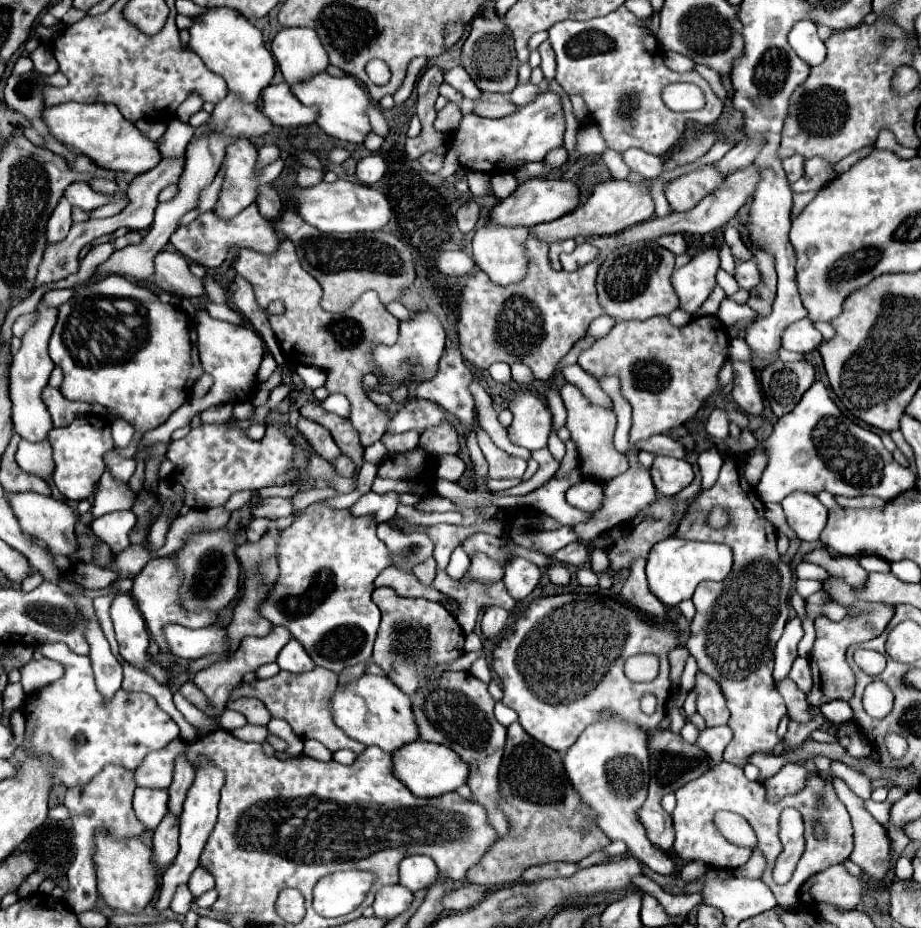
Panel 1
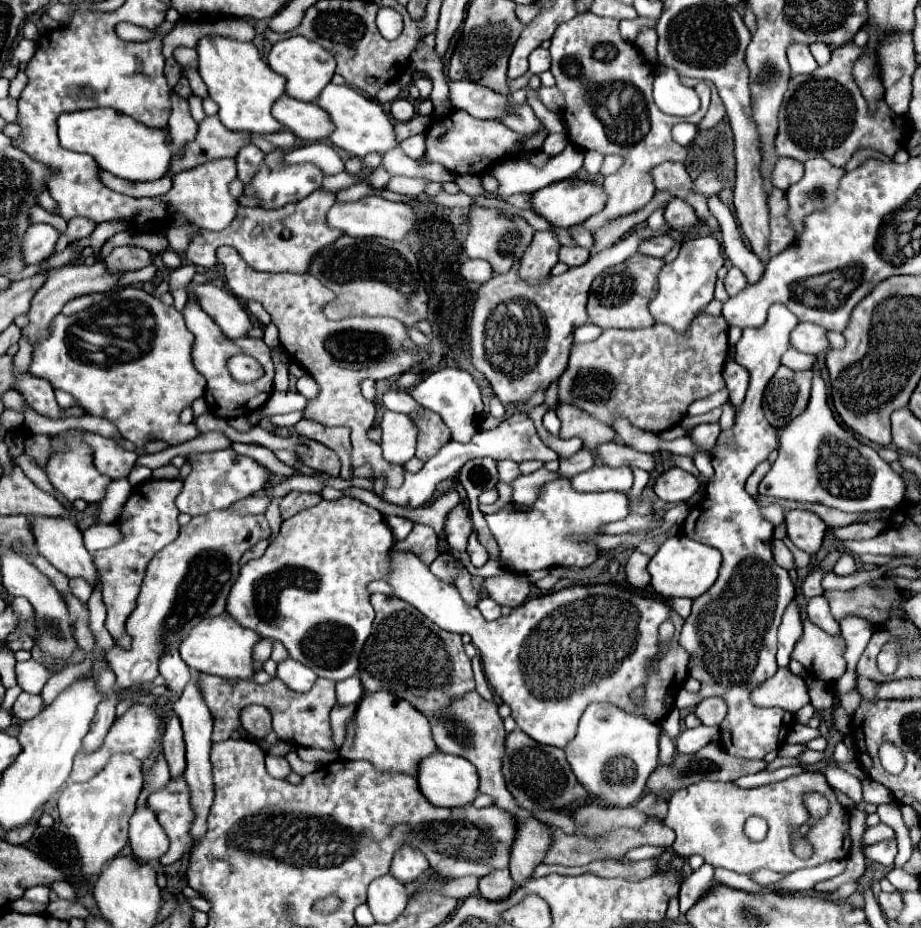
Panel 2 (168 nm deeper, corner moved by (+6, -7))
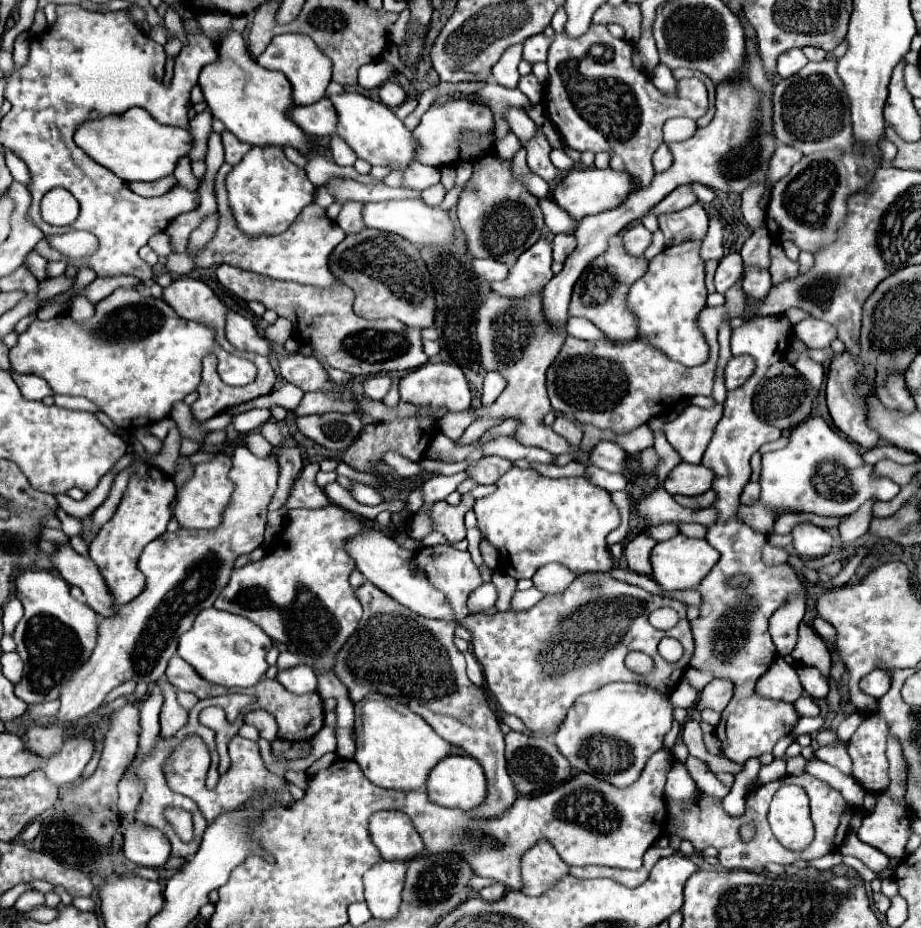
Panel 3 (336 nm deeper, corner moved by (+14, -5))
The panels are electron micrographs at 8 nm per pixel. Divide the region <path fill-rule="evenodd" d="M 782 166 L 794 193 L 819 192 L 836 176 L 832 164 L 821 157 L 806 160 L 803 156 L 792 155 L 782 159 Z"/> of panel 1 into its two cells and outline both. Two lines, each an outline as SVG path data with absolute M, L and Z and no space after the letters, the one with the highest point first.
M792 155L792 157L782 159L782 166L786 177L789 180L789 184L793 184L795 181L798 181L801 176L803 176L805 161L806 159L799 155Z
M812 157L804 162L804 174L790 184L791 192L802 193L806 191L819 192L827 186L836 176L832 164L821 157Z

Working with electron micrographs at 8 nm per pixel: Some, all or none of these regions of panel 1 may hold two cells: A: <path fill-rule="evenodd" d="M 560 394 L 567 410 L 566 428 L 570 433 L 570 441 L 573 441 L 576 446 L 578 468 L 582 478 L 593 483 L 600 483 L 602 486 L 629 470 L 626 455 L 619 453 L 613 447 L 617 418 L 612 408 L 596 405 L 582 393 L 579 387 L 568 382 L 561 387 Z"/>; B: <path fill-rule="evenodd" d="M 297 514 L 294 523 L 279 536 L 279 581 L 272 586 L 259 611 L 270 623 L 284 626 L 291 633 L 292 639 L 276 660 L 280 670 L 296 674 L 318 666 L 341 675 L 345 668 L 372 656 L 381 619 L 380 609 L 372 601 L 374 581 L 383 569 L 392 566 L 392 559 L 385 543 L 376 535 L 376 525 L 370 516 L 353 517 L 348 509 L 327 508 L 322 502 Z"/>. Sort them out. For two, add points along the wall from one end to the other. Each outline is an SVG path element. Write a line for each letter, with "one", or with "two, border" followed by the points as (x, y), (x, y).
A: one
B: two, border (292, 638), (303, 647), (316, 665)

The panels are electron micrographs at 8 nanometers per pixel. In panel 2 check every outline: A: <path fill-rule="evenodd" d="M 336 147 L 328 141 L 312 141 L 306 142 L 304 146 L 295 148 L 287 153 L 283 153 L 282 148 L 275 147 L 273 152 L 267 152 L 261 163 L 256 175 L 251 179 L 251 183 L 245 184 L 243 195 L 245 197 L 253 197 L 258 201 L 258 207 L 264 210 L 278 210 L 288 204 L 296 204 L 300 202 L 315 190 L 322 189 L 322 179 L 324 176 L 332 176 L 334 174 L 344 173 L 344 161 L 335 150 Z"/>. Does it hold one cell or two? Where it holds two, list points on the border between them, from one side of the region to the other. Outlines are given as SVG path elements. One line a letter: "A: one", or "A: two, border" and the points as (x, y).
A: two, border (284, 153), (283, 160), (286, 163), (312, 163), (324, 175)

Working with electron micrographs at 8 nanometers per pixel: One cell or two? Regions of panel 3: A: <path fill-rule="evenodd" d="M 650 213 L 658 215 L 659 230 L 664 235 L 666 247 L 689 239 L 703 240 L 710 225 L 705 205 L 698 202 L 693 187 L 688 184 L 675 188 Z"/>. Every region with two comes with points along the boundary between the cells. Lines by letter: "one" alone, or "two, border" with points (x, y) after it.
A: two, border (697, 202), (695, 201), (677, 211), (663, 212), (658, 215)

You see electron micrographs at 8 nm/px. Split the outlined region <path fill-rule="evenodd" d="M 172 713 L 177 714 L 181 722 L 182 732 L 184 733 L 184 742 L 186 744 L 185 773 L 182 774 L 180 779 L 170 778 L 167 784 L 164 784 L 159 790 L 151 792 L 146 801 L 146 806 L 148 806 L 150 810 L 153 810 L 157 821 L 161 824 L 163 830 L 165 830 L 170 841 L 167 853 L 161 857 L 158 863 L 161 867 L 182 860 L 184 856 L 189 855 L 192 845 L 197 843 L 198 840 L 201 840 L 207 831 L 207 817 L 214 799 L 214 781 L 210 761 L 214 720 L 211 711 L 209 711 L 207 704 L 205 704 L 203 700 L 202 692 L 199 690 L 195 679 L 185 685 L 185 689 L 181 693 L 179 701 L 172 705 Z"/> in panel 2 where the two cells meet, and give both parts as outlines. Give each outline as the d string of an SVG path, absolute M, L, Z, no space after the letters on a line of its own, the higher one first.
M195 679L185 685L179 701L172 705L172 713L177 714L180 719L186 744L186 769L182 777L185 777L186 784L190 788L190 805L194 812L194 821L190 825L190 836L194 844L201 840L207 831L207 817L214 799L214 781L210 761L214 720Z
M185 777L170 778L159 790L151 792L146 806L153 810L170 841L167 853L158 864L164 867L189 855L193 845L190 825L194 821L194 812L190 805L190 788Z

